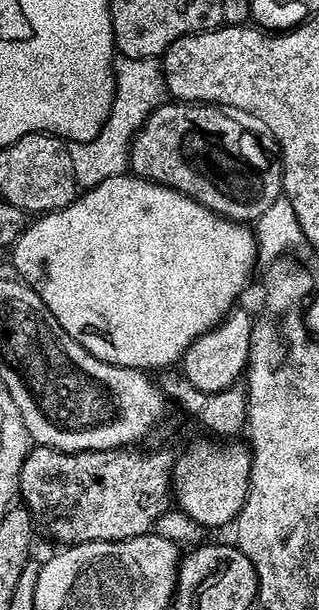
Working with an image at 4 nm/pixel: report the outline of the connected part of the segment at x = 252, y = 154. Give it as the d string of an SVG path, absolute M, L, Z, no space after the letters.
M179 100L162 104L146 119L144 127L132 140L131 173L137 178L150 178L171 186L226 218L245 224L255 223L262 212L282 196L282 159L271 137L259 138L239 120L215 104L189 104Z

